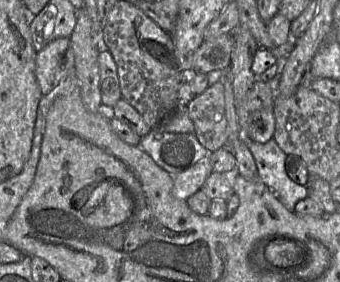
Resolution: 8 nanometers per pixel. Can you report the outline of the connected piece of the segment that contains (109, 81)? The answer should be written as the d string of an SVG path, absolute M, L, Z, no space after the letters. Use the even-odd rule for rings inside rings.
M101 50L98 57L100 68L101 101L105 109L112 110L122 99L117 65L108 50Z

